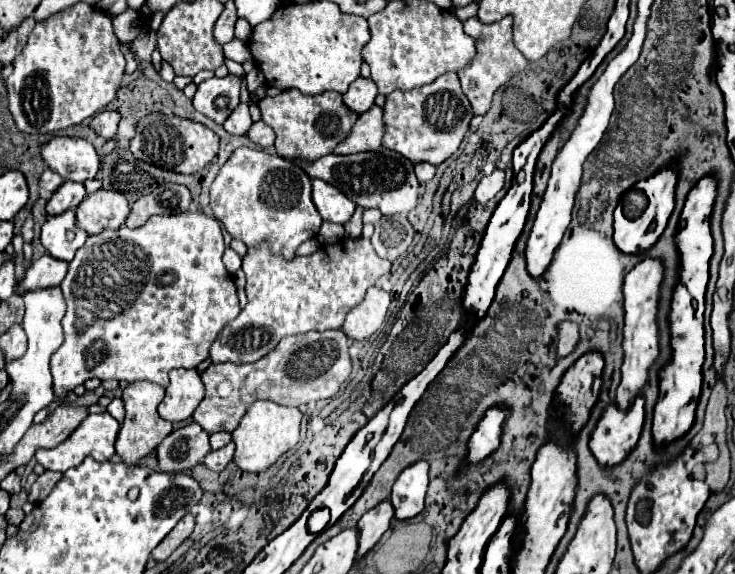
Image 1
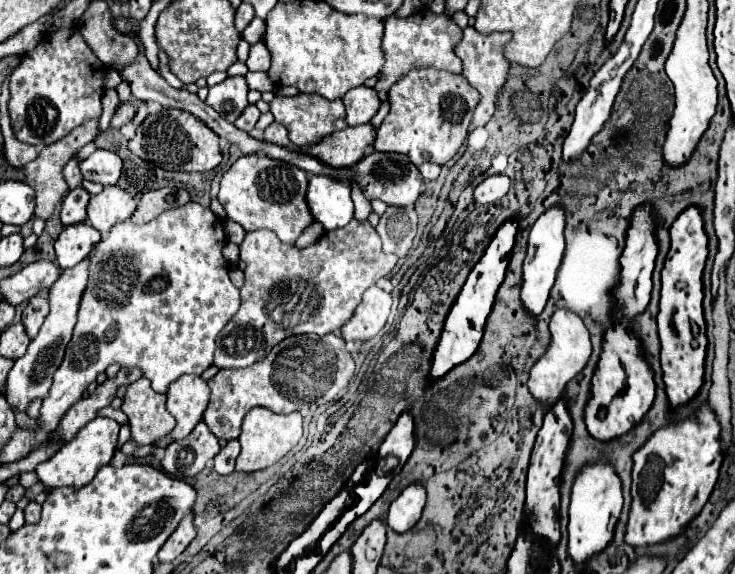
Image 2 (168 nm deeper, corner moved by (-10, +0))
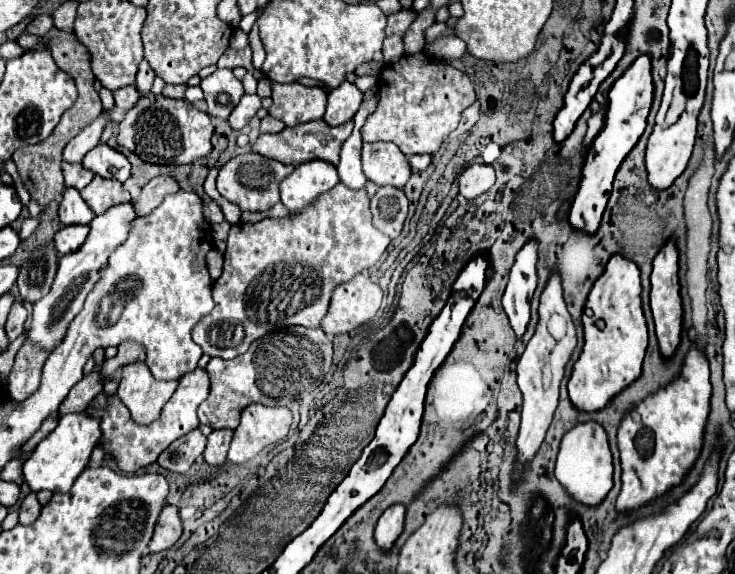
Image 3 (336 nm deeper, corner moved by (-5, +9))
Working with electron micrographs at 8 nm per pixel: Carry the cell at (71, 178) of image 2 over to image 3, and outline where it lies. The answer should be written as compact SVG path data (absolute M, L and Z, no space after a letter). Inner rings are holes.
M113 109L103 111L91 125L87 125L77 137L73 137L73 139L67 143L65 151L63 151L63 159L69 161L69 163L79 163L79 161L83 161L83 157L85 157L95 145L99 145L99 137L101 137L105 125L111 121L111 113L113 113Z

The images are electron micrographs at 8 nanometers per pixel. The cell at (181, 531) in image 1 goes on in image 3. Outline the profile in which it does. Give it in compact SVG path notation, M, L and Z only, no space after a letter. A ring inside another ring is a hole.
M165 505L159 513L159 519L155 523L155 533L153 533L153 539L149 543L151 553L159 553L159 551L173 547L177 543L177 539L181 537L181 531L183 531L183 527L181 527L177 507Z

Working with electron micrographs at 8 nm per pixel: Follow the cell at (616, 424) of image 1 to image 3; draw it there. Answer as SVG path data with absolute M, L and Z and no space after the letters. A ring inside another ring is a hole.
M613 255L603 275L593 283L585 309L591 311L583 315L585 345L573 365L567 389L569 399L577 409L599 411L613 395L641 375L641 363L647 349L647 325L641 309L639 267L621 255Z

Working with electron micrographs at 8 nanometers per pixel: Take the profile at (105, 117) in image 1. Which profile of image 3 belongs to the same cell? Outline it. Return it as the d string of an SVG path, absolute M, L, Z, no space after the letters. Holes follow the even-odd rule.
M127 85L127 87L117 89L117 91L113 93L113 97L115 97L115 107L117 107L117 109L129 111L129 107L133 107L141 95L139 95L139 91L137 91L135 85Z

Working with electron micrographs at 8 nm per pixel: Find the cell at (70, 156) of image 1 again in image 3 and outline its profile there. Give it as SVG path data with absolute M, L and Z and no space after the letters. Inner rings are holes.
M97 145L95 149L91 149L85 155L83 165L95 175L117 179L121 183L125 183L131 175L131 163L127 161L127 157L117 149L111 149L109 145Z

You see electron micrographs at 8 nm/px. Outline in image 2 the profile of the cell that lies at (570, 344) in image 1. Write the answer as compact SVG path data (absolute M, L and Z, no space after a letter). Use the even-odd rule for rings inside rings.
M558 310L554 312L552 320L550 320L550 332L552 332L552 342L546 350L546 354L532 366L530 370L530 378L528 378L528 388L532 392L532 396L544 404L548 404L548 408L560 398L564 396L564 386L566 382L570 382L588 362L590 354L592 354L592 340L590 340L590 332L584 326L582 318L570 310Z

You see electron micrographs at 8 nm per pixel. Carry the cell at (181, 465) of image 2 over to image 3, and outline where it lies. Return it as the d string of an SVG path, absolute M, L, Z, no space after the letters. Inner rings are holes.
M193 429L187 435L183 435L181 439L177 439L169 449L165 449L159 455L157 463L167 471L185 473L199 459L205 445L207 445L205 435L201 435L199 429Z

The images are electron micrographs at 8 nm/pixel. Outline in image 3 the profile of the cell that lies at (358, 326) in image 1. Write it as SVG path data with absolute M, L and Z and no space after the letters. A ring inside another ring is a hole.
M359 273L351 281L341 283L333 289L327 315L321 321L321 329L327 335L353 331L377 315L381 299L381 287L369 275Z

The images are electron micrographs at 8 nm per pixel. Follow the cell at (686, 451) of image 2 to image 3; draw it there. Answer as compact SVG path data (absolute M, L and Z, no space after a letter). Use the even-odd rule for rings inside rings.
M693 343L685 355L683 369L677 379L665 385L665 389L635 403L621 419L617 429L617 443L621 453L621 493L617 497L617 509L635 509L647 501L663 495L669 487L681 483L683 475L693 467L701 453L703 429L709 415L711 383L707 357Z

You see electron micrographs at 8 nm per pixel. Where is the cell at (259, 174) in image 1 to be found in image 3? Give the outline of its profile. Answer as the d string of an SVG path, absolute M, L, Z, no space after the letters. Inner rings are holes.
M245 153L237 155L231 161L227 161L217 177L217 191L231 203L239 205L243 211L267 211L271 205L279 201L277 187L279 181L289 175L293 167L285 163L277 163L275 159L265 159L263 155L257 153Z

